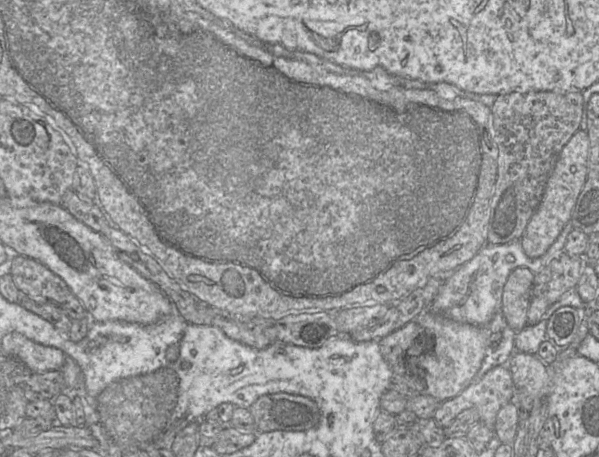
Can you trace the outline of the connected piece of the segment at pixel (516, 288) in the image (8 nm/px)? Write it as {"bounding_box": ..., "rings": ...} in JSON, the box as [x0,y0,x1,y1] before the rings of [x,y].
{"bounding_box":[501,267,534,333],"rings":[[[517,267],[508,276],[504,286],[501,312],[507,324],[516,333],[527,325],[534,273],[526,267]]]}

